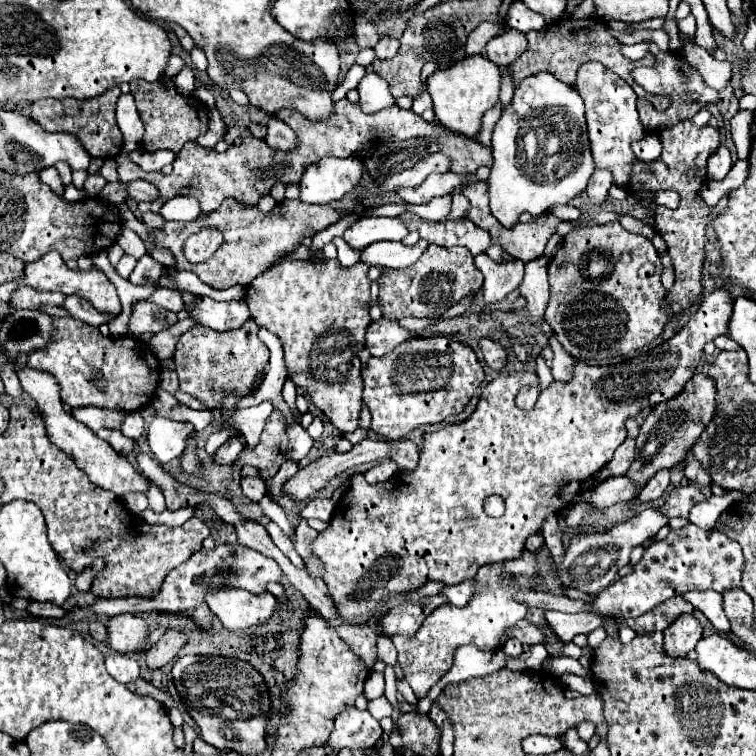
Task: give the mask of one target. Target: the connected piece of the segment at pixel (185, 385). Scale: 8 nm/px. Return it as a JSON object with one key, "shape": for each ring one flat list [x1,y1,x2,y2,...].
{"shape":[[248,319,244,327,220,333,208,327,196,325,186,331,176,345,176,373,180,377,180,391,194,395,210,409,220,409,224,397,248,393,258,375,264,375,268,369,268,347,258,339,258,325,254,319]]}

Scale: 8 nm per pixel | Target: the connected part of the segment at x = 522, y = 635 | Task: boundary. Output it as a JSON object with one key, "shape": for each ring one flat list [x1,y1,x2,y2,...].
{"shape":[[524,619,520,621,520,625,516,625,516,629,512,629,512,633,508,633,508,639,518,639,522,645,534,645,534,643,542,643,544,635]]}

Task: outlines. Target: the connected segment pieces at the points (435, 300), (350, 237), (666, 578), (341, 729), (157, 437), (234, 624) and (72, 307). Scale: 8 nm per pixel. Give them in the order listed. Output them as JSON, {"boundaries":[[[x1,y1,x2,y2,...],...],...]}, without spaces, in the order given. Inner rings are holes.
{"boundaries":[[[432,243,416,261,416,265,410,265,408,269,384,269,382,271,382,275,378,277,382,317,386,319,402,319,402,317,436,319,444,315,452,307,452,303,458,303,472,293,478,293,480,279,484,279,484,275,474,265,472,253,466,247,444,249]],[[364,217,354,221,343,234,352,249,366,249,376,241,402,241,408,235,408,225,402,217]],[[686,525,684,529,670,531,666,539,652,543,632,573,596,595,592,607,608,613,614,619,634,619,648,613,662,601,682,595,690,589,712,587,714,591,720,591,728,587,740,587,742,567,744,555,736,541,724,537,718,531]],[[348,707,334,721,328,745,334,749,368,749,382,737,380,723,366,711]],[[154,416,148,427,148,443,154,457,160,463,168,463,174,457,180,457,186,449,186,439,194,433,192,423,178,423,168,418]],[[220,589,220,593,210,593,206,603,228,631,246,631,270,619,276,597,270,593,254,595,242,589]],[[76,295,66,297,62,307,68,311,70,317,74,317,74,319,78,319,78,321,84,321,84,323,88,323,88,325,92,325,92,327,98,327,100,323,110,321,110,317,106,319,102,313,96,313,96,309,94,309,88,301,82,301,82,299,76,297]]]}

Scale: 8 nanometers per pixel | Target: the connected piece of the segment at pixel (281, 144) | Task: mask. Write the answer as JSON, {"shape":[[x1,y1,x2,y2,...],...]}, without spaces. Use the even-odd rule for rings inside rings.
{"shape":[[276,117,268,123,268,135,266,135,266,143,270,149,274,151,288,151,294,149,298,145,296,141,296,133,282,121,278,121]]}

